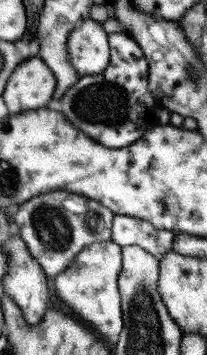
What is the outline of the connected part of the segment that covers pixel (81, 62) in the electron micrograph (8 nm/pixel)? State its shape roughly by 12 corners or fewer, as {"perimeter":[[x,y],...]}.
{"perimeter":[[80,21],[66,49],[79,76],[97,74],[109,62],[100,22]]}

